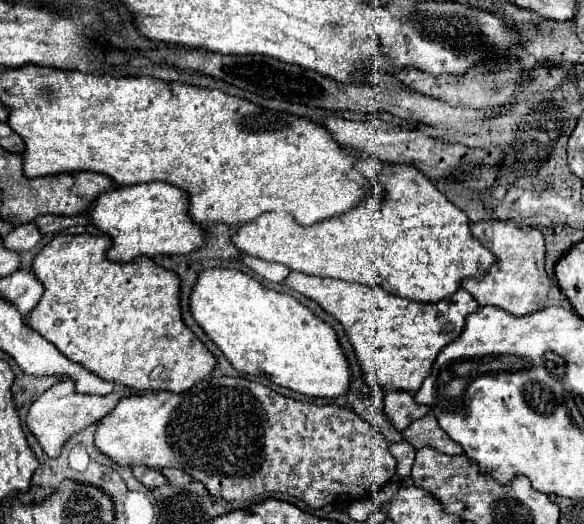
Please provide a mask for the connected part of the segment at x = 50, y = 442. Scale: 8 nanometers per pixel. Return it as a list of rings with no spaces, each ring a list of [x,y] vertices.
[[[62,380],[56,382],[52,388],[48,388],[30,408],[28,412],[28,428],[34,432],[34,436],[38,438],[40,446],[44,448],[44,452],[50,458],[56,458],[60,454],[62,444],[76,432],[84,430],[88,424],[98,422],[100,418],[104,418],[108,414],[108,410],[112,410],[117,402],[123,398],[132,395],[130,388],[123,388],[120,391],[112,392],[106,396],[94,396],[94,394],[78,394],[74,388],[74,382],[70,380]]]

